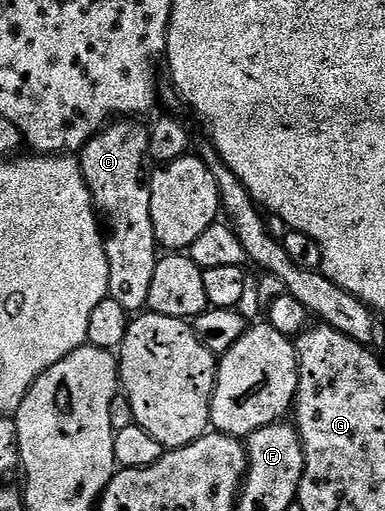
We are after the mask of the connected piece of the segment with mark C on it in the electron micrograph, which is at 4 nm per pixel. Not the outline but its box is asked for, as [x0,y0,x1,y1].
[78,119,158,315]

